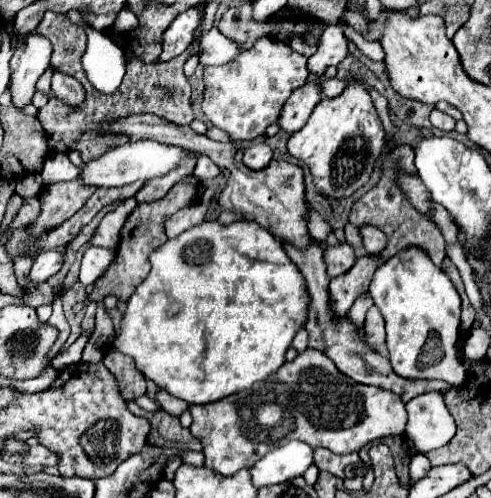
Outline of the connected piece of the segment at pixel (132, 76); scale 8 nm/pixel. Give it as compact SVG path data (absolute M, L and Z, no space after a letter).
M73 23L73 45L71 45L71 47L73 47L73 57L71 57L71 55L69 55L69 57L53 57L53 69L63 71L65 75L75 77L75 79L83 85L83 89L85 89L85 101L83 101L81 105L73 107L73 105L63 103L63 101L57 99L57 97L51 97L51 99L47 101L47 105L39 109L37 119L41 121L41 125L43 125L43 129L45 129L47 137L49 137L49 139L47 139L47 141L49 141L49 149L51 149L53 153L68 154L71 151L79 151L83 163L87 163L100 157L107 149L112 149L117 145L124 145L127 143L128 139L125 136L99 135L97 131L98 125L107 120L123 119L123 117L143 115L143 113L153 113L153 115L159 115L159 117L163 117L163 119L171 121L171 123L177 123L177 125L189 125L189 123L193 121L193 109L191 109L191 85L189 85L189 81L185 79L185 75L183 75L183 65L185 65L185 61L191 57L191 49L185 49L179 57L175 57L175 59L171 59L171 61L167 61L167 63L145 65L141 59L137 59L137 57L133 55L133 49L129 49L129 43L117 41L117 45L121 45L121 49L125 49L127 73L125 73L125 77L123 77L121 87L119 87L113 95L105 95L105 93L93 89L93 85L89 85L89 79L85 77L85 71L83 71L83 67L81 67L81 57L83 57L83 53L85 53L85 29L83 29L81 25L77 25L77 23Z

